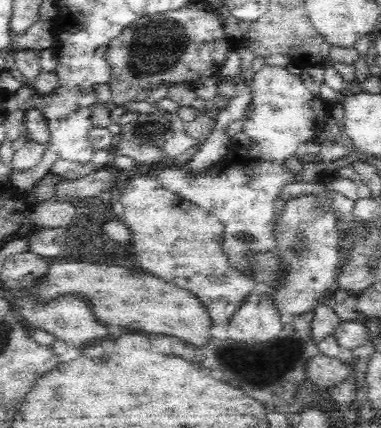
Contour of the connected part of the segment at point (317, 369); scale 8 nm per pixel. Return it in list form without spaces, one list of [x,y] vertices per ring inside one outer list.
[[[323,353],[316,355],[307,365],[307,375],[321,388],[335,387],[354,375],[354,366]]]

